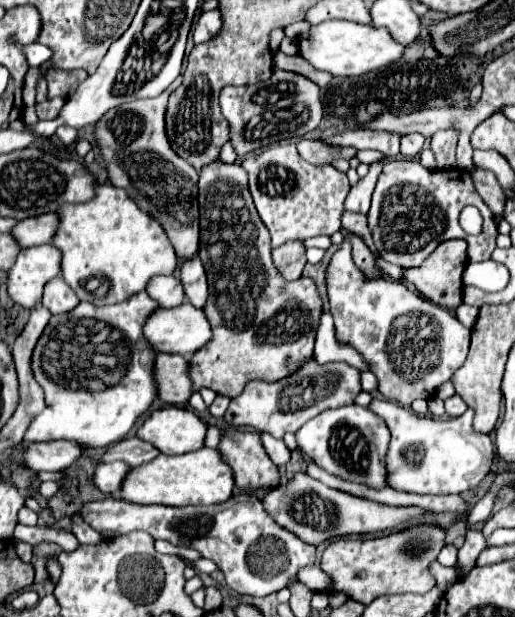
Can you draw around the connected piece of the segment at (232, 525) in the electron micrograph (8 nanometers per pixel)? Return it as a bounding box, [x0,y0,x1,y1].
[79,494,315,596]

